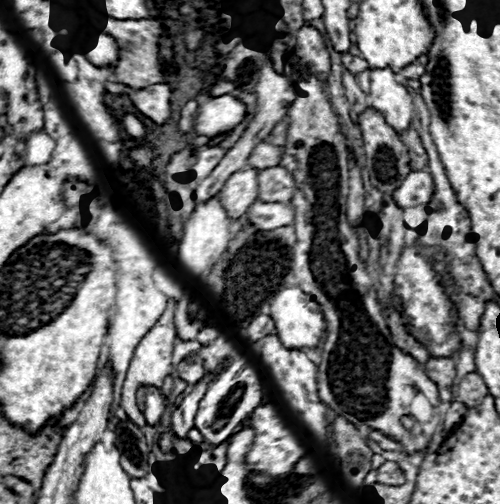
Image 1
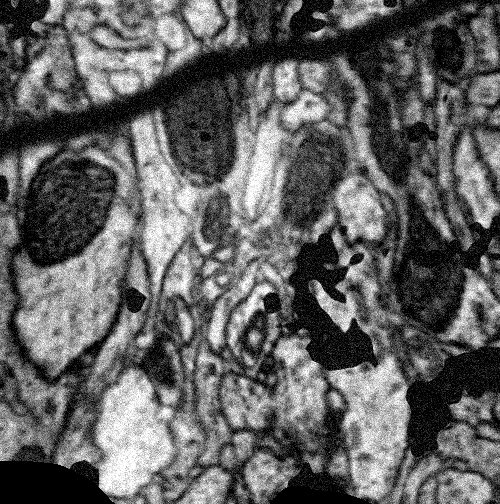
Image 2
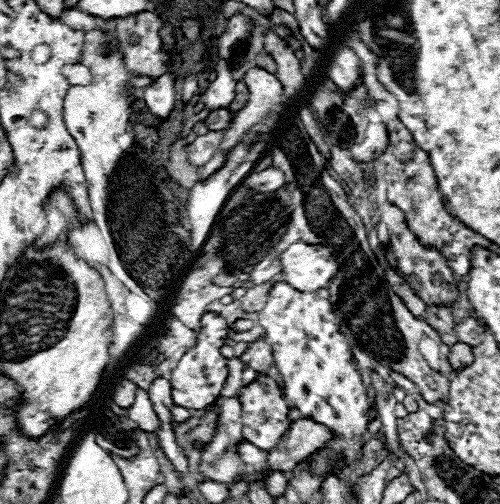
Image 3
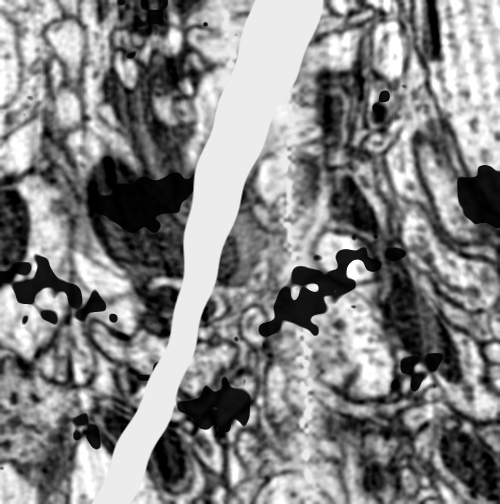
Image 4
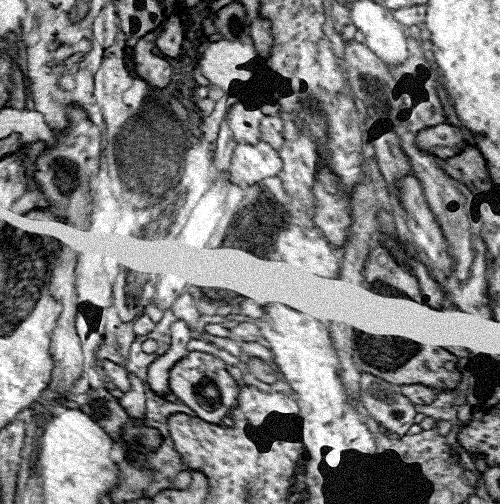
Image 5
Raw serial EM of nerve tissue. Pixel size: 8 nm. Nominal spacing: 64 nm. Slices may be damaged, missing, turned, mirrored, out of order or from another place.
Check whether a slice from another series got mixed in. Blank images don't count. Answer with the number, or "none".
none

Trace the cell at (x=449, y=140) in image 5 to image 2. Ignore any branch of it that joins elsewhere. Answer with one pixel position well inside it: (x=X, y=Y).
(x=490, y=89)

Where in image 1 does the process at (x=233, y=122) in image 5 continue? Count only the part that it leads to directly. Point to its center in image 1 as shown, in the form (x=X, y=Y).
(x=240, y=191)

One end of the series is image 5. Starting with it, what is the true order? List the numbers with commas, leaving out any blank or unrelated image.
5, 2, 1, 3, 4

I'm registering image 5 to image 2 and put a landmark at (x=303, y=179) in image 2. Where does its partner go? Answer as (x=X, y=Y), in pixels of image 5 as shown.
(x=250, y=224)

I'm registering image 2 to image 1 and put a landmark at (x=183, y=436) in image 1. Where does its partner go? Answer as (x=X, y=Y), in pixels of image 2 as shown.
(x=220, y=363)

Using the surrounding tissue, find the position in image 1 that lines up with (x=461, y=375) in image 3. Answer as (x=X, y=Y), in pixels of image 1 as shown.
(x=448, y=439)

